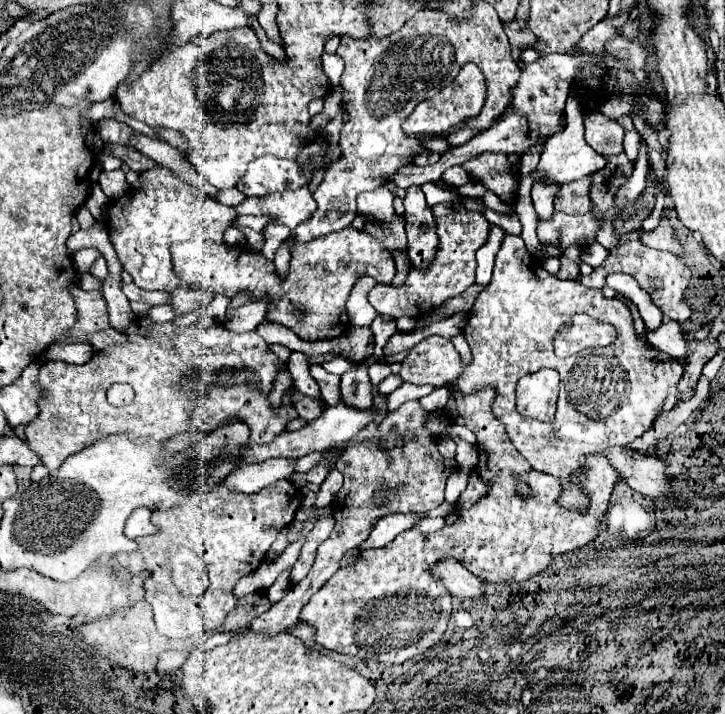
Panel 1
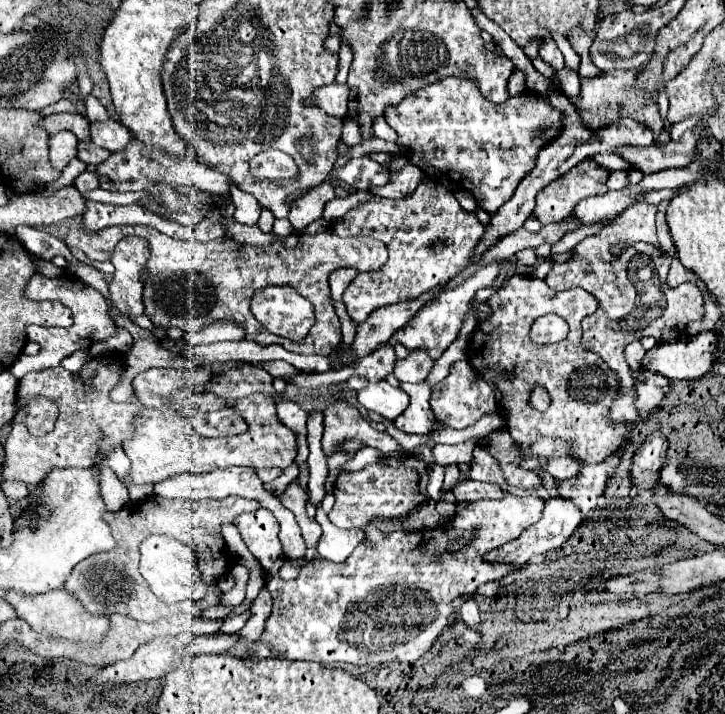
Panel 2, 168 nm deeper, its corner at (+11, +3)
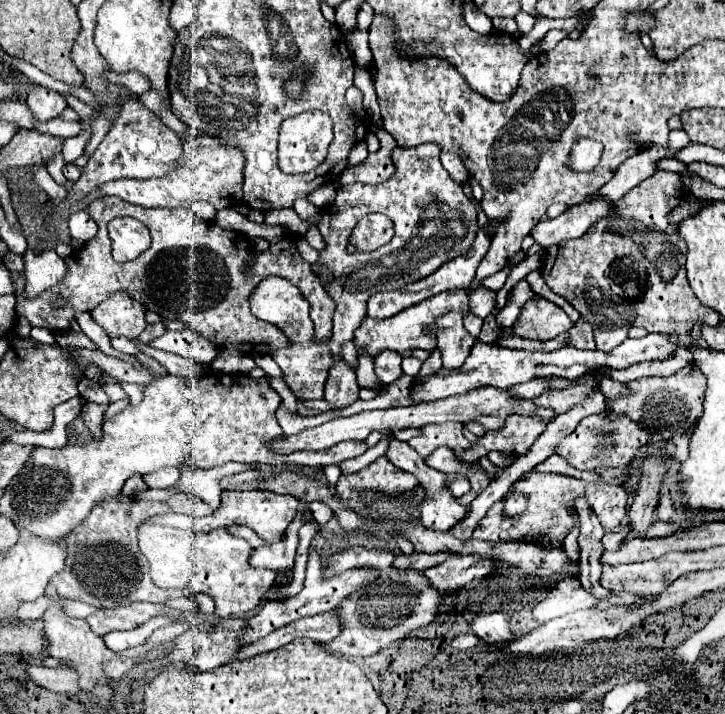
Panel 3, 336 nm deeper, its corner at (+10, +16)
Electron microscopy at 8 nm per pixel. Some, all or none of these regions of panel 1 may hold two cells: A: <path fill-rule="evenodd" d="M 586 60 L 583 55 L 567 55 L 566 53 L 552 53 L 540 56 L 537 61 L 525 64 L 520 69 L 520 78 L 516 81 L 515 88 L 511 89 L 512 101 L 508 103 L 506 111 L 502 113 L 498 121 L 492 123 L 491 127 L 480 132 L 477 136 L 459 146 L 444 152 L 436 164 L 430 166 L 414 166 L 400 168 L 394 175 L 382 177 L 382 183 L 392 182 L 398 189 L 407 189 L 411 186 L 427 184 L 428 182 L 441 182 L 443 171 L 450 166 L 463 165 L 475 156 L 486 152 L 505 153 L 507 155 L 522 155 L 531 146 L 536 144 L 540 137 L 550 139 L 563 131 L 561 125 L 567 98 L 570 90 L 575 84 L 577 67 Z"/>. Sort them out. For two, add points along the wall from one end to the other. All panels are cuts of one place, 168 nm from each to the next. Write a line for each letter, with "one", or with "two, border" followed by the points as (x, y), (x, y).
A: one

